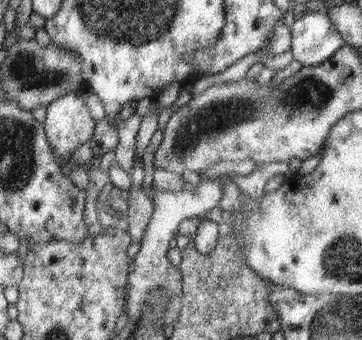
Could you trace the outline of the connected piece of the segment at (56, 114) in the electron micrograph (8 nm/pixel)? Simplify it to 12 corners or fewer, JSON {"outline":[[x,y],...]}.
{"outline":[[80,91],[47,107],[43,126],[55,158],[93,138]]}

